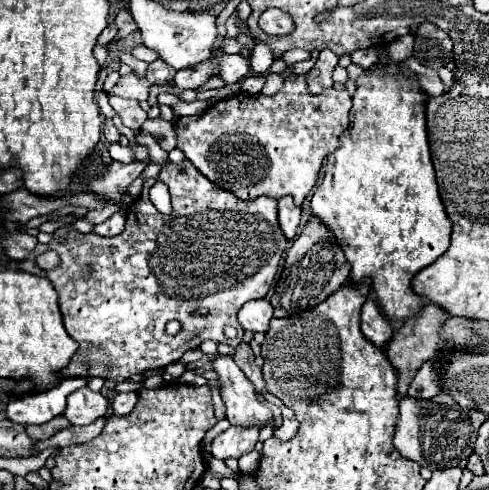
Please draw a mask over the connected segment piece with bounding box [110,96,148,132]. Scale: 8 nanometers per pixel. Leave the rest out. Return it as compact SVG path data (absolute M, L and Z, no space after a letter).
M110 96L110 104L112 104L114 112L122 118L124 126L132 128L134 132L138 132L140 126L144 124L144 120L148 118L148 114L140 108L140 102L138 100L126 100L126 98Z

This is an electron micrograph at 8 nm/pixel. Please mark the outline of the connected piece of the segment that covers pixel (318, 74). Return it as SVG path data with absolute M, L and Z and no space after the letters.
M322 50L318 54L318 60L314 68L306 74L308 82L308 94L322 94L326 88L330 88L332 82L332 70L338 64L338 56L332 54L332 50Z

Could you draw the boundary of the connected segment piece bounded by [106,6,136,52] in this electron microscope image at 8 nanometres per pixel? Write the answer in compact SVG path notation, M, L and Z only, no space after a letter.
M124 6L122 8L122 12L116 16L116 20L114 20L114 24L116 24L116 28L118 28L118 34L116 34L116 38L106 46L106 50L110 52L112 50L112 46L118 42L118 40L122 40L122 38L126 38L128 34L132 34L132 32L136 32L136 24L132 22L132 16L130 16L130 10Z

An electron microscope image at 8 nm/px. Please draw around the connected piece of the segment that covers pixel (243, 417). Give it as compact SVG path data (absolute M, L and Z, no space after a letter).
M216 356L212 360L220 380L220 394L226 404L226 418L232 426L264 428L272 424L274 416L268 406L256 398L256 390L230 356Z

